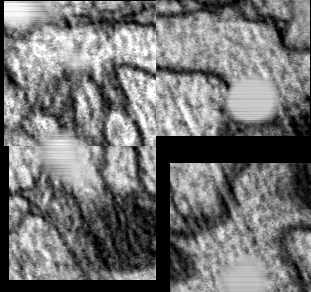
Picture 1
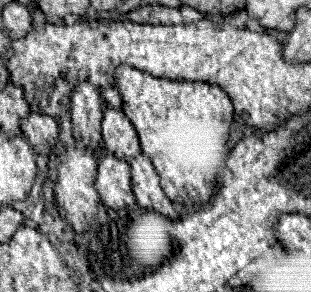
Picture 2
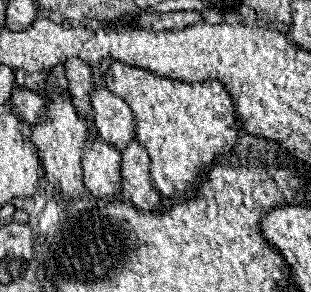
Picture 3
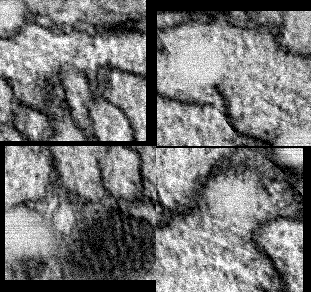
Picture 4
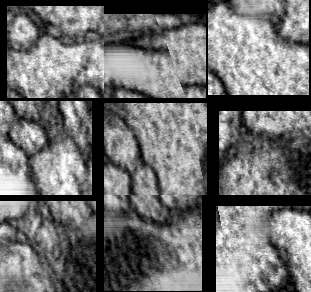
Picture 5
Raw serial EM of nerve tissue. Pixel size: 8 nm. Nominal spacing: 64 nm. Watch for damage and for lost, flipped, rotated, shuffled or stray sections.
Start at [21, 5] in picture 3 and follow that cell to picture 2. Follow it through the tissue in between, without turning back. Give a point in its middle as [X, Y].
[18, 22]

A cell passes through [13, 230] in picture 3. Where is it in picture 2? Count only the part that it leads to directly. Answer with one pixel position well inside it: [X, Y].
[27, 280]

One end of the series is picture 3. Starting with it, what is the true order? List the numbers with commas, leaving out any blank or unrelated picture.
3, 4, 5, 1, 2

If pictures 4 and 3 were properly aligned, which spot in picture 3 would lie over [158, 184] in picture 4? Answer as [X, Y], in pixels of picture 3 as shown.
[157, 172]

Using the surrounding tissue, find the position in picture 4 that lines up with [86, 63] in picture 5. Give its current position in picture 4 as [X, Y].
[74, 52]

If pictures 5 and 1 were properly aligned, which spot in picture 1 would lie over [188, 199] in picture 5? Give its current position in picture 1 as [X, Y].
[203, 207]

